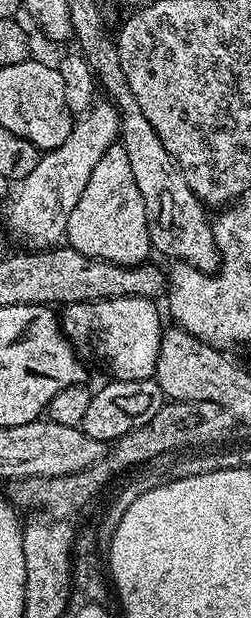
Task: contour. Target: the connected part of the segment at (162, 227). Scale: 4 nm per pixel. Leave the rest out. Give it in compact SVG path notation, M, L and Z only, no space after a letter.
M136 103L130 109L121 109L120 144L127 151L127 159L131 163L131 175L135 175L135 187L139 187L139 195L145 208L145 222L149 232L149 243L165 257L177 257L178 262L209 273L219 265L217 245L214 243L210 222L205 219L206 208L193 193L193 188L183 179L181 170L173 161L173 156L166 151L159 135L147 123Z

